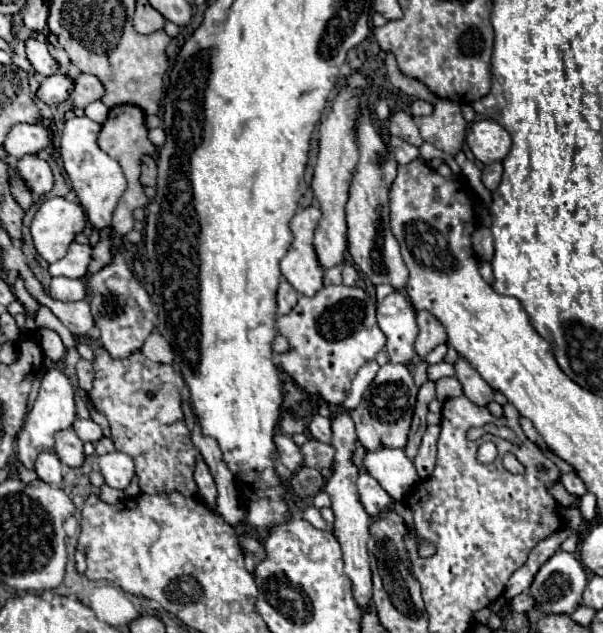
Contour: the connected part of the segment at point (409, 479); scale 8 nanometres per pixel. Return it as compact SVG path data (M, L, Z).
M381 446L377 450L367 450L363 464L365 464L367 472L397 502L401 502L413 490L413 486L419 482L413 462L399 448Z

